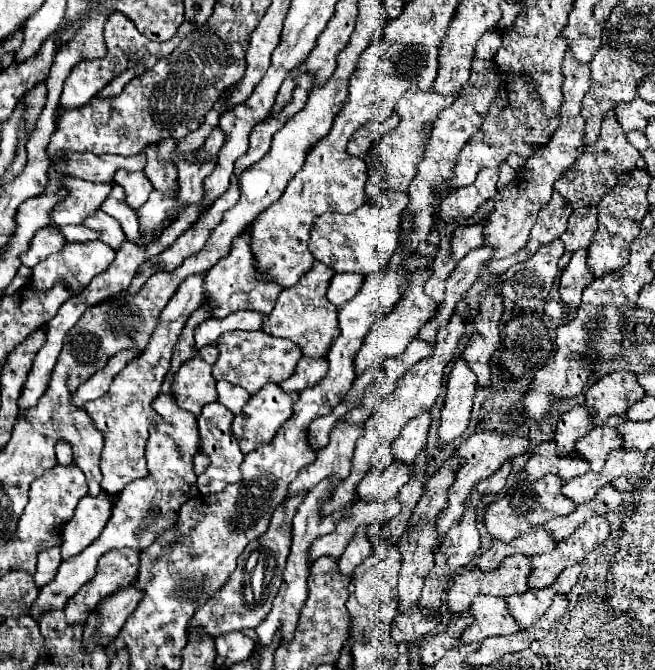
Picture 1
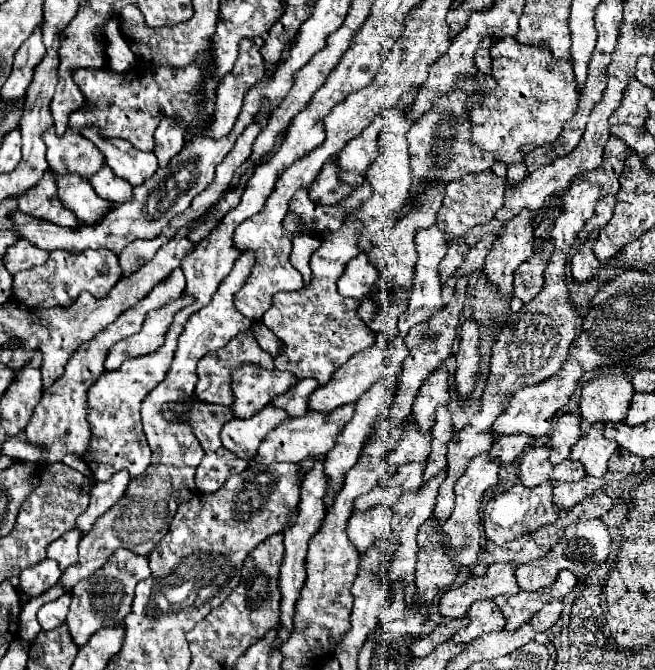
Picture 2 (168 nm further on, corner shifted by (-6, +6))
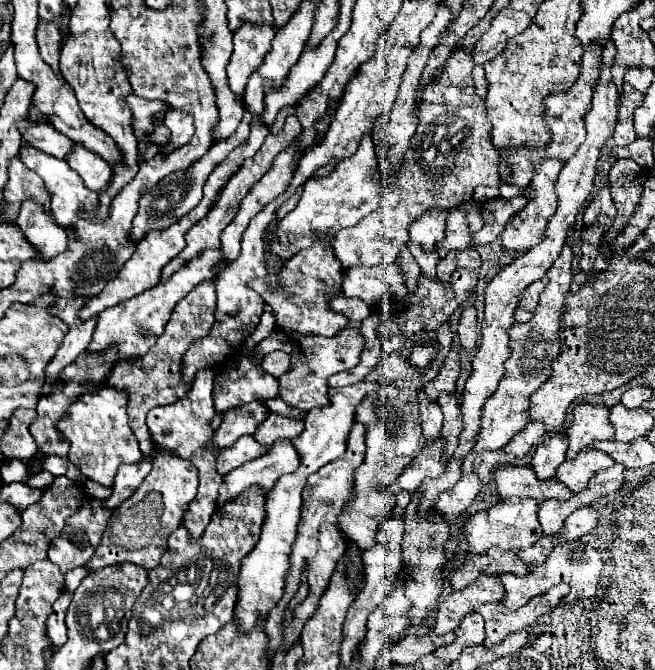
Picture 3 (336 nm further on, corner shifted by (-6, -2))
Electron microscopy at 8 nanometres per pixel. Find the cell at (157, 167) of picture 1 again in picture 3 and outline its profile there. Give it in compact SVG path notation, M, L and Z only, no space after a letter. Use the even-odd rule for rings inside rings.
M170 110L166 114L166 126L170 128L172 138L170 138L170 144L162 148L162 152L172 152L174 148L180 148L184 142L190 142L194 134L194 118L180 110Z

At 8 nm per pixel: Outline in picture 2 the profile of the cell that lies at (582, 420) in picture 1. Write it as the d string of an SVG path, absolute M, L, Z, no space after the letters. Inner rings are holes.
M562 414L556 422L556 430L554 430L554 438L550 438L550 446L552 446L552 454L550 454L550 462L558 464L562 460L566 460L570 456L572 446L578 442L580 438L580 414Z

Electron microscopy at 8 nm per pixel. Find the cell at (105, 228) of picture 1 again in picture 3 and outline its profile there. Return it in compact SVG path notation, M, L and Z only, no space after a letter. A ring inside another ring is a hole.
M22 144L20 148L20 160L24 162L26 168L30 168L32 172L36 172L44 184L50 188L52 194L52 212L54 218L58 220L60 226L70 226L74 220L78 220L78 212L82 208L94 208L94 192L90 188L86 188L84 180L78 176L78 172L74 172L66 160L48 156L46 152L38 152L36 148L30 148L30 144Z

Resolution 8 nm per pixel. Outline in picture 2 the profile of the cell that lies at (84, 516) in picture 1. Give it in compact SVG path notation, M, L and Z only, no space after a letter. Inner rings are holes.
M116 472L108 482L96 482L90 490L90 504L88 510L76 520L76 530L80 530L80 534L88 534L96 520L110 510L126 492L130 482L130 476L126 476L126 472Z

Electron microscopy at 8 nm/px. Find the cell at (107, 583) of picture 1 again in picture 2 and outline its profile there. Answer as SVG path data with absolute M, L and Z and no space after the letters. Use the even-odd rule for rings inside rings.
M118 548L110 556L110 560L98 572L94 572L94 576L90 576L90 580L84 580L82 584L78 584L72 590L72 604L66 618L70 634L74 636L74 642L78 646L84 646L90 634L94 634L98 628L124 622L134 600L134 588L146 576L150 576L148 558L134 554L132 550L126 550L126 548Z

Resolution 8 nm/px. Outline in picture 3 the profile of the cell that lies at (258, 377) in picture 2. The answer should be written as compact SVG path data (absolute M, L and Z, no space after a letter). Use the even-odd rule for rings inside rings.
M264 402L244 404L242 408L224 412L220 428L214 432L212 440L204 448L206 450L230 448L240 436L254 434L258 424L262 422L262 416L266 416L266 414L268 414L268 408L264 408Z

